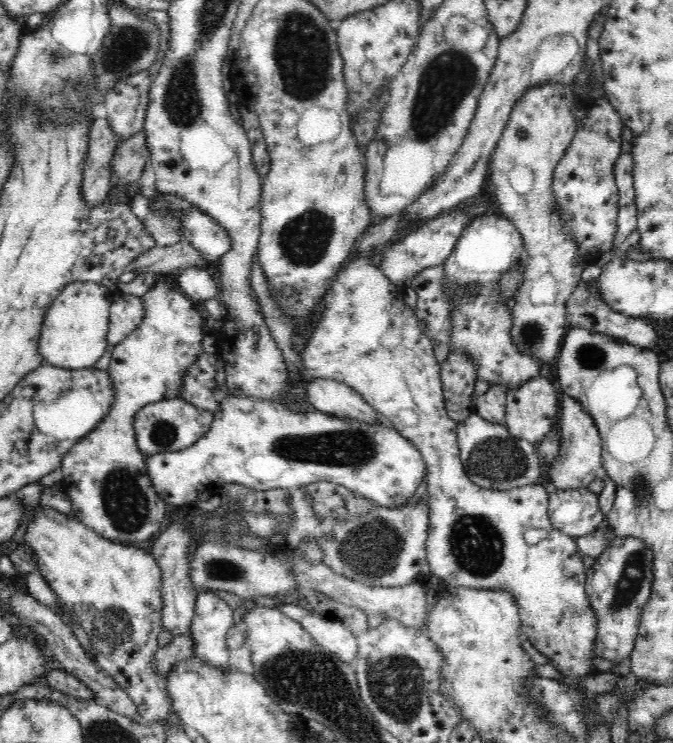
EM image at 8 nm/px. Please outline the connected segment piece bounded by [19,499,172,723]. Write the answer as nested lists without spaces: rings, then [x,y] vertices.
[[[19,499],[19,502],[25,510],[23,524],[28,525],[24,535],[25,548],[36,554],[39,571],[61,602],[69,608],[69,611],[76,613],[78,622],[93,644],[92,659],[128,693],[143,722],[154,723],[166,719],[172,711],[171,704],[166,700],[167,679],[158,675],[158,671],[152,667],[152,658],[159,648],[158,634],[163,630],[161,619],[163,576],[149,547],[116,543],[102,538],[80,520],[70,518],[62,511],[44,508],[40,504],[37,508],[32,508],[22,499]]]

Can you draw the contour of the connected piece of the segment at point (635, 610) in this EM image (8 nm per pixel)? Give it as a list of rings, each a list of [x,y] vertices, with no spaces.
[[[630,536],[630,538],[624,538],[620,542],[610,544],[602,554],[599,554],[594,565],[585,572],[587,599],[591,602],[597,620],[597,633],[593,642],[596,657],[620,663],[626,663],[630,660],[642,612],[652,592],[652,583],[655,577],[653,575],[653,562],[653,554],[647,544],[639,538]]]

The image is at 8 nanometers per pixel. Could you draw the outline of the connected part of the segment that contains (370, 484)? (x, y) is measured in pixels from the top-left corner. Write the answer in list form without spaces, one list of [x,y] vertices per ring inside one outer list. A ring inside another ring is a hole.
[[[229,393],[228,396],[222,400],[220,410],[214,412],[212,428],[206,432],[202,438],[199,438],[198,442],[195,442],[192,446],[178,452],[162,452],[153,455],[145,455],[145,465],[147,475],[150,477],[157,495],[172,506],[194,505],[196,496],[200,496],[200,493],[204,492],[204,490],[217,490],[226,483],[241,484],[242,486],[257,491],[264,491],[273,488],[295,489],[308,486],[308,484],[314,484],[314,482],[322,482],[322,480],[324,480],[326,482],[340,484],[340,486],[345,486],[346,488],[353,490],[356,494],[369,499],[374,504],[390,508],[406,504],[406,500],[416,492],[416,488],[420,486],[420,482],[426,479],[425,476],[427,475],[427,466],[421,452],[414,446],[414,443],[411,440],[404,438],[383,418],[376,420],[374,424],[364,424],[357,420],[342,420],[337,416],[327,415],[325,412],[290,411],[290,409],[288,409],[288,407],[283,403],[273,402],[273,400],[260,400],[255,396],[232,396]]]

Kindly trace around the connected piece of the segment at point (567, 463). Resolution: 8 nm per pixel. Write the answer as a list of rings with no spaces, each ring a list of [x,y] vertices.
[[[561,393],[560,406],[558,429],[561,432],[561,447],[559,455],[551,462],[546,485],[553,492],[587,488],[596,479],[596,472],[602,466],[601,436],[594,419],[577,400]]]

